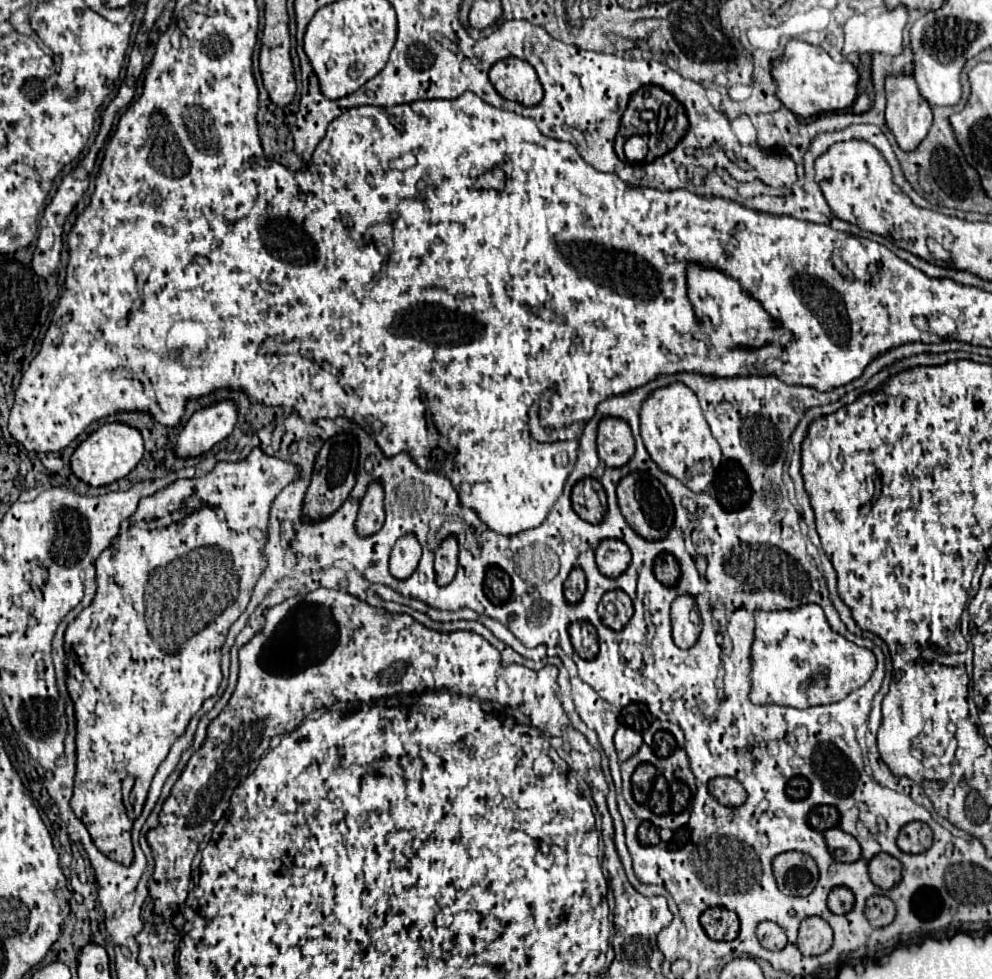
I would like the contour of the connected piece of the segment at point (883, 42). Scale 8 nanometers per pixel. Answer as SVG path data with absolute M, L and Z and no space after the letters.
M899 5L893 11L883 11L877 17L853 15L845 23L845 47L843 47L843 55L849 55L849 53L899 55L903 51L903 29L907 25L907 17L909 17L909 11L907 11L905 5Z

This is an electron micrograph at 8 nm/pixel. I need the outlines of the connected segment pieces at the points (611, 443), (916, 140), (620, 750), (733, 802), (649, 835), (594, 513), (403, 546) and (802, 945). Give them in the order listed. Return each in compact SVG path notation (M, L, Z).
M605 417L603 421L599 421L597 449L599 459L607 467L625 465L635 453L635 443L629 425L619 417Z
M911 73L889 75L885 81L885 91L887 91L887 111L885 111L887 127L891 129L891 133L895 135L897 143L903 151L913 151L925 139L925 135L929 133L929 127L933 123L931 105L919 93L919 87Z
M619 725L615 731L615 747L617 747L617 755L619 761L627 761L631 755L635 755L639 751L639 747L643 745L643 737L639 731L627 727L627 725Z
M717 777L709 783L709 793L727 807L739 807L743 805L743 801L747 801L747 791L743 789L743 785L735 779L729 777Z
M643 821L640 824L637 835L639 842L643 845L656 845L661 841L658 830L654 832L653 824L649 821Z
M585 477L573 485L571 503L575 513L589 523L599 523L607 511L605 489L593 477Z
M413 533L399 537L391 551L391 561L389 561L389 571L397 579L407 579L415 569L421 559L421 545Z
M807 917L801 921L797 947L803 955L821 955L833 945L833 929L821 917Z

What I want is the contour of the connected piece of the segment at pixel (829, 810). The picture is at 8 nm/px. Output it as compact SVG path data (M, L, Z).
M819 805L814 807L809 817L809 825L817 831L827 831L831 827L837 826L839 813L835 807L829 805Z

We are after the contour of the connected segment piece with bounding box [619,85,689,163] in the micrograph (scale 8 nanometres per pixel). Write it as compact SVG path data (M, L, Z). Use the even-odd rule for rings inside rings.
M645 85L645 87L641 87L637 93L631 95L629 105L627 105L627 111L623 113L623 119L621 119L619 135L621 135L623 139L629 139L629 137L633 137L633 135L641 135L643 139L647 139L647 143L649 143L649 153L647 153L645 161L651 163L651 161L655 161L657 157L661 157L661 155L665 155L667 151L671 151L671 149L683 139L683 135L687 133L687 129L689 129L689 119L687 119L687 115L685 115L683 105L681 105L671 93L663 91L661 87L657 87L657 85ZM645 109L655 111L655 121L645 123L645 121L641 119L641 113L643 113Z

